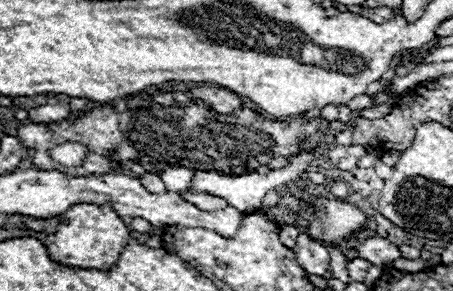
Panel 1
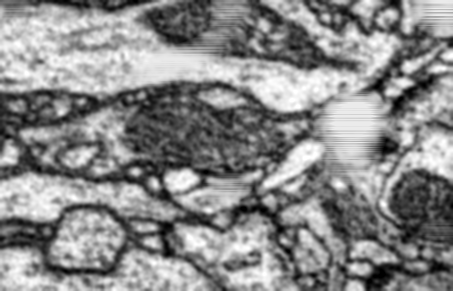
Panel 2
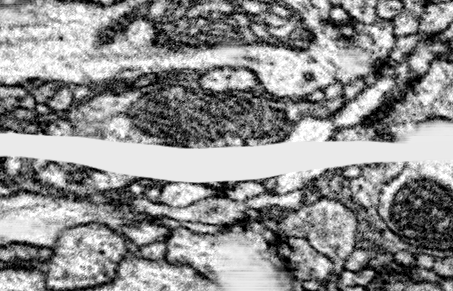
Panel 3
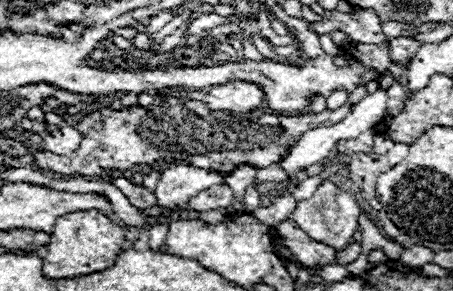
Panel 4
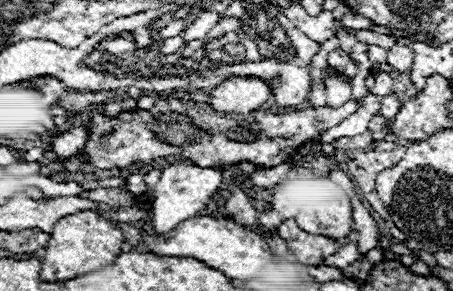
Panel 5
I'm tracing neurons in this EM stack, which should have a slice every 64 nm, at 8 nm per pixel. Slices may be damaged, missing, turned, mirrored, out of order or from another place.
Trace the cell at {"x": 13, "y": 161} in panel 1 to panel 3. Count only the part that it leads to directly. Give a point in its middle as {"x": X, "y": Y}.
{"x": 12, "y": 164}

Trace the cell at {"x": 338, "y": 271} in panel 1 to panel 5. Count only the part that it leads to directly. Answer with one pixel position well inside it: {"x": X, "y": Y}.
{"x": 330, "y": 214}

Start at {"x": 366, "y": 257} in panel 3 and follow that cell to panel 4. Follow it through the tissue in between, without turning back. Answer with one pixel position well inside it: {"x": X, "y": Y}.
{"x": 351, "y": 254}

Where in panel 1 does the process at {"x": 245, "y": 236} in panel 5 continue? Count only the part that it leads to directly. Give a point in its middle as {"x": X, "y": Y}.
{"x": 258, "y": 269}

